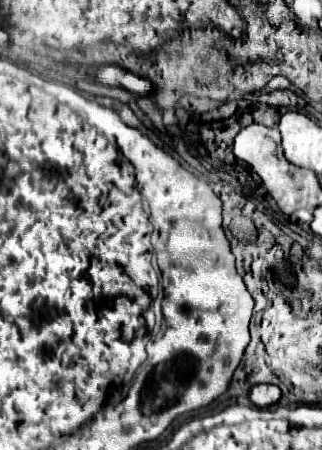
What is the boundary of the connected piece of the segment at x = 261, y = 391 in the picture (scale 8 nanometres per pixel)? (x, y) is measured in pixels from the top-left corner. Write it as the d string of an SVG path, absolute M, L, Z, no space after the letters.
M257 384L249 392L249 400L259 408L267 408L281 400L281 390L271 384Z

